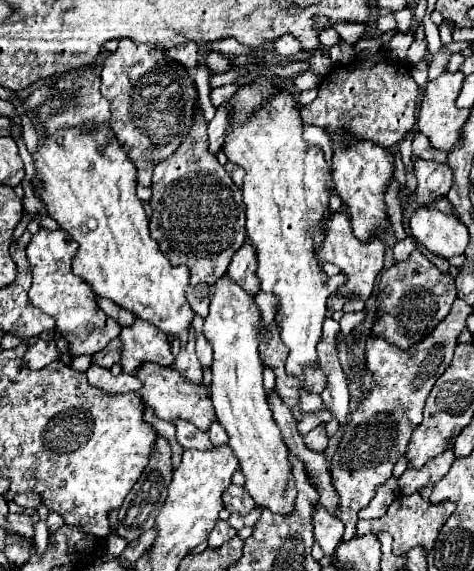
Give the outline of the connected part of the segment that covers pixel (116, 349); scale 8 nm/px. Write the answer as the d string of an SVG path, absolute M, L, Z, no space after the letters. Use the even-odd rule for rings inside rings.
M113 339L101 353L93 355L93 363L107 367L107 369L111 369L115 363L119 363L119 359L121 359L121 341L119 339Z

